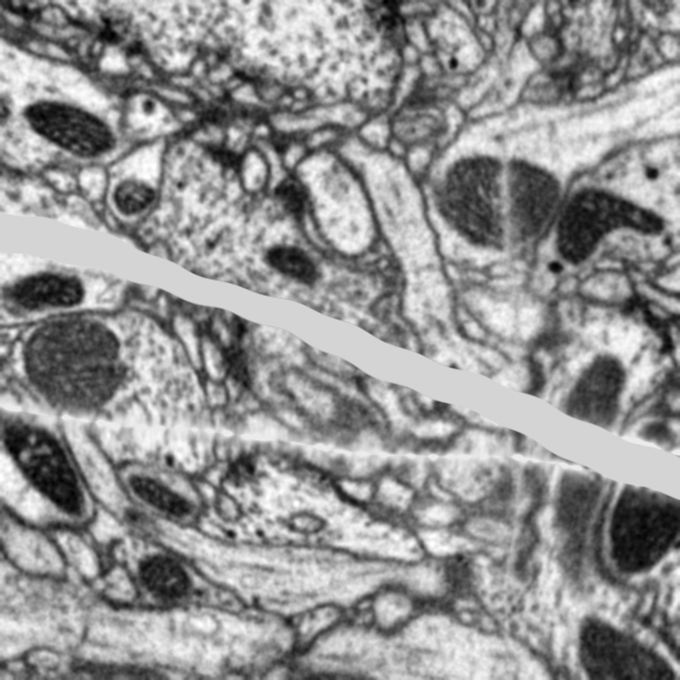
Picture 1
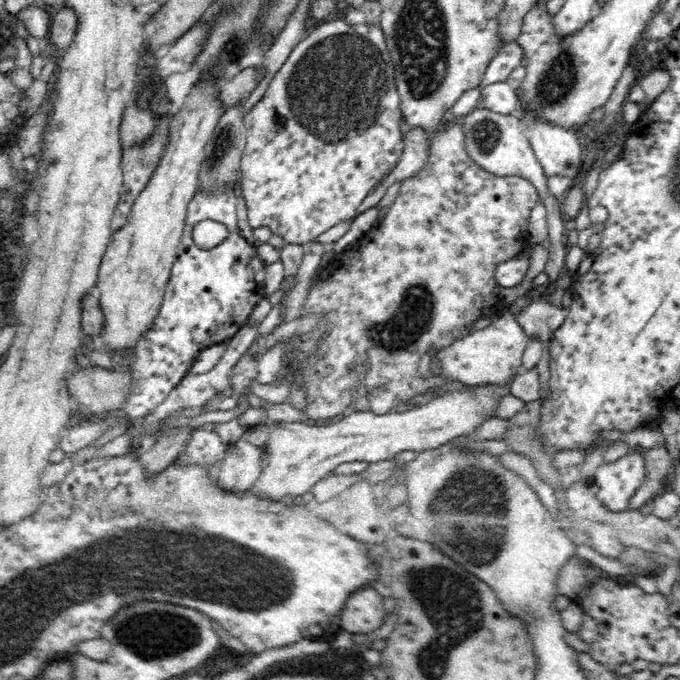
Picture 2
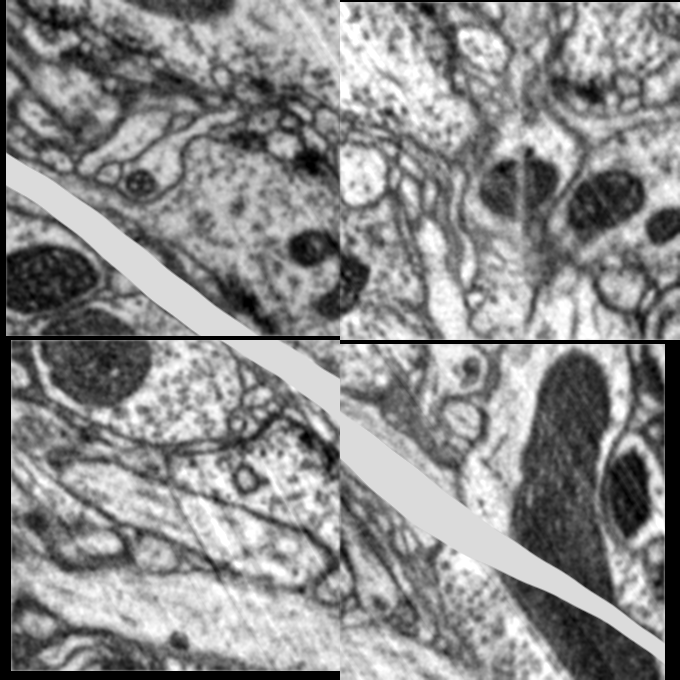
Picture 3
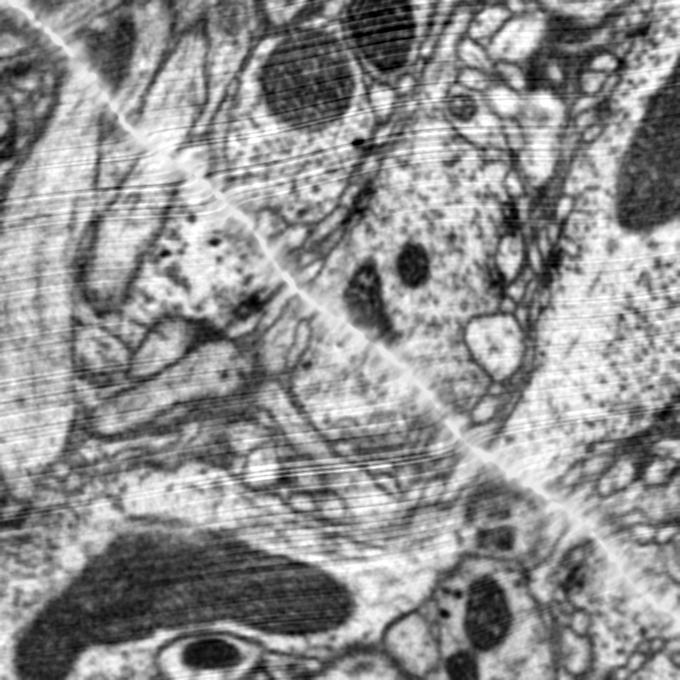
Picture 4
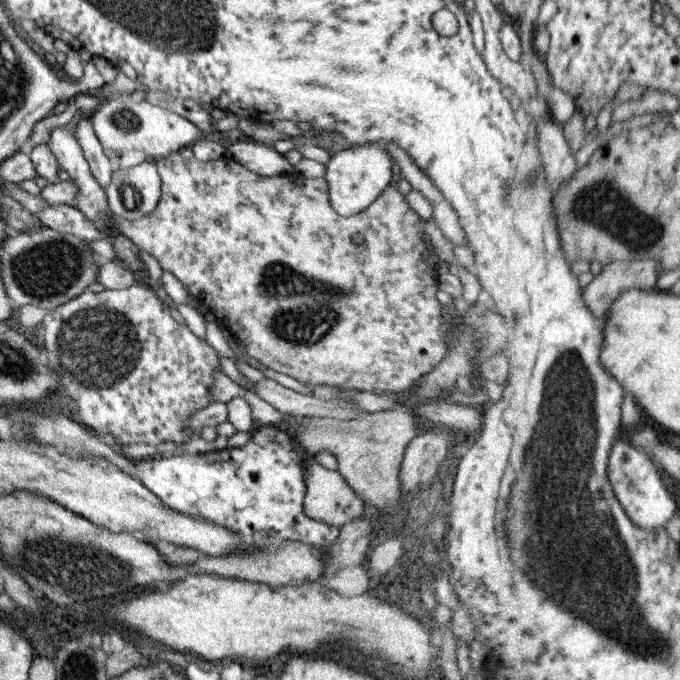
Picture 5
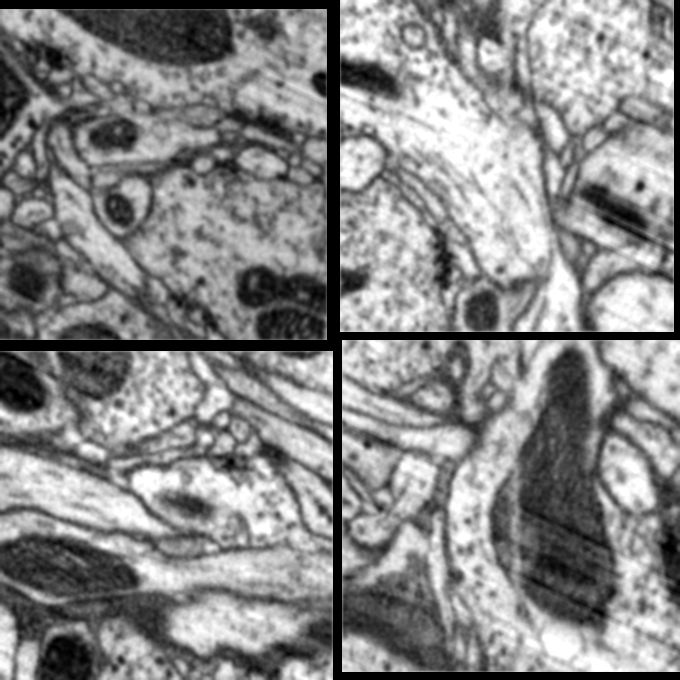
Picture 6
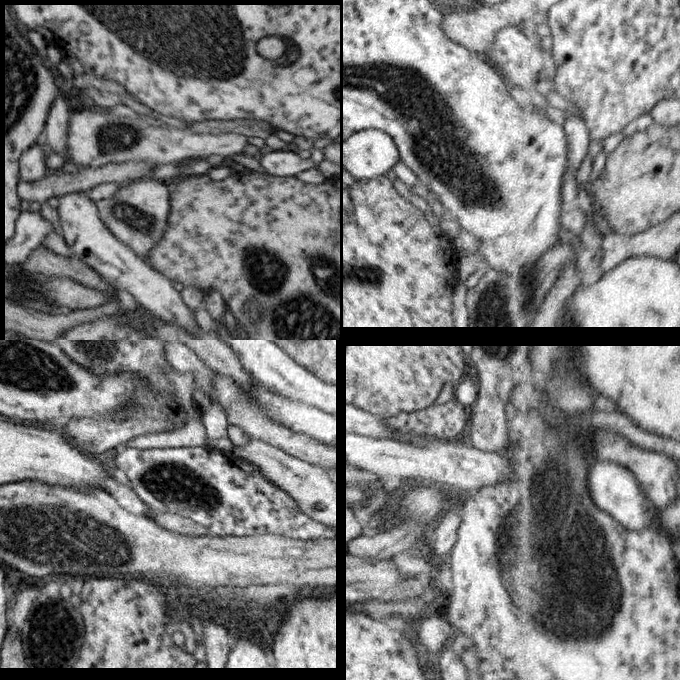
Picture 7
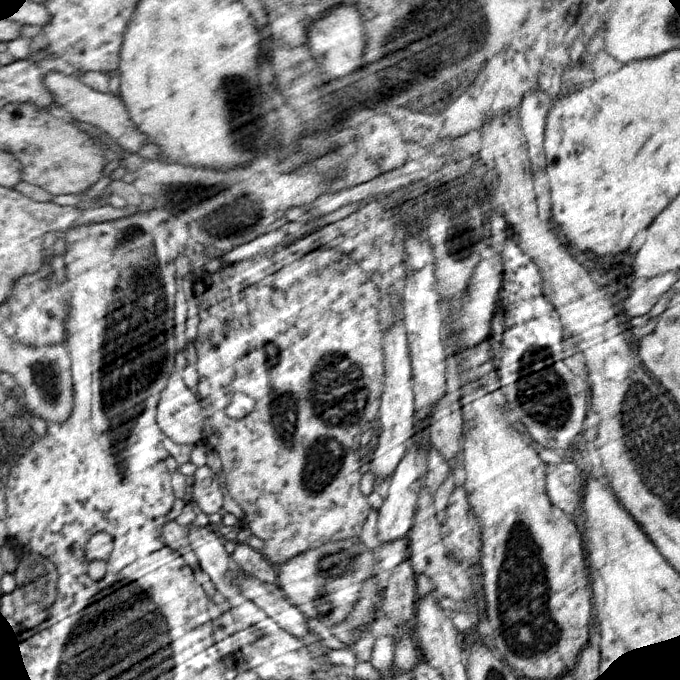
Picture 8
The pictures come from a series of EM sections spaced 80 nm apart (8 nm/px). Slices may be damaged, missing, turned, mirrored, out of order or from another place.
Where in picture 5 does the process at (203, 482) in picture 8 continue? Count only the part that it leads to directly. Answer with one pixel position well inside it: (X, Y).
(263, 160)

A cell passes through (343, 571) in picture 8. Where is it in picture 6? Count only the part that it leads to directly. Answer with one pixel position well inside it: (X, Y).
(122, 210)

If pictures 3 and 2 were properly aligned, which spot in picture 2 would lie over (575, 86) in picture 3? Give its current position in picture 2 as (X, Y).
(575, 581)

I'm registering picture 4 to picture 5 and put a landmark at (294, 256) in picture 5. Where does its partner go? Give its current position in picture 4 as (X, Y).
(430, 277)

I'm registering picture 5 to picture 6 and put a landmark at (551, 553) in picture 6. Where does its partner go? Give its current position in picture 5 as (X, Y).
(560, 554)

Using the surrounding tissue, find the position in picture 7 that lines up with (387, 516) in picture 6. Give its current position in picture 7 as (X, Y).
(390, 540)

